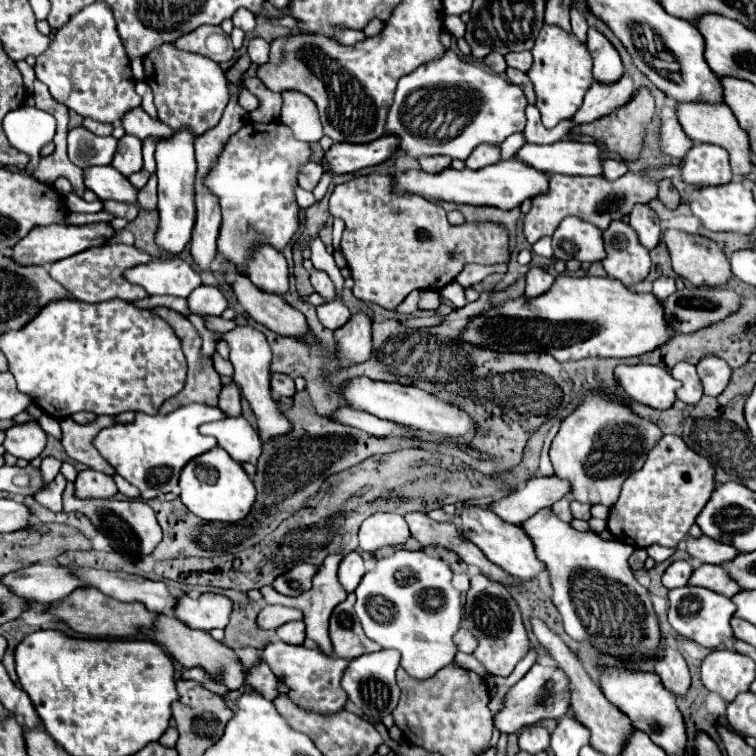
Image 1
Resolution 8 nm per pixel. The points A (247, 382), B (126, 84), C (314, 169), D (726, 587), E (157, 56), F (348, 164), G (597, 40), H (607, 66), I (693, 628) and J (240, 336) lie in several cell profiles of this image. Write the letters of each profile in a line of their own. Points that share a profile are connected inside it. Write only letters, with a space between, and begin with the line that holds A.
A J
B
C
D
E
F
G H
I

